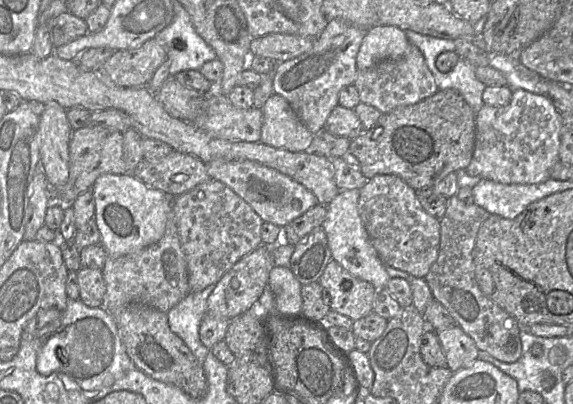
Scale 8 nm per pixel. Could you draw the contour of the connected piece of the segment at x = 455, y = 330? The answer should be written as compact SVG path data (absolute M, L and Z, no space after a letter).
M455 325L436 333L446 356L447 367L453 373L478 359L479 349L460 326Z

